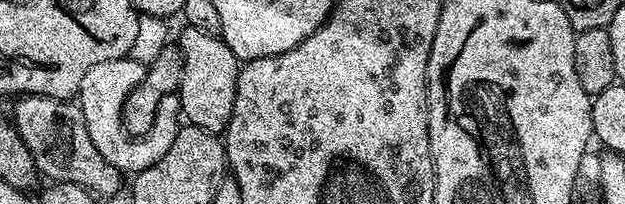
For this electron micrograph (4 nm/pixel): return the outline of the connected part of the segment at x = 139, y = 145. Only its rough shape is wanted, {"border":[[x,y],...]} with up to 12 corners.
{"border":[[130,56],[89,67],[77,103],[93,147],[127,175],[153,167],[181,128],[161,99],[138,139],[122,105],[148,66]]}

